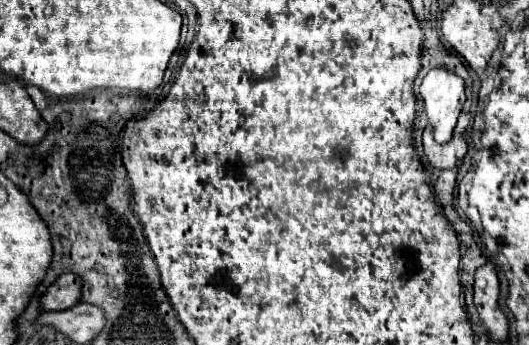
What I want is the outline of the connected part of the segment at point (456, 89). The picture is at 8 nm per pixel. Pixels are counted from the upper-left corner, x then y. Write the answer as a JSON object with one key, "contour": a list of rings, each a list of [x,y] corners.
{"contour":[[[432,68],[422,80],[420,94],[428,120],[434,126],[434,140],[448,142],[466,100],[464,80],[446,68]]]}

